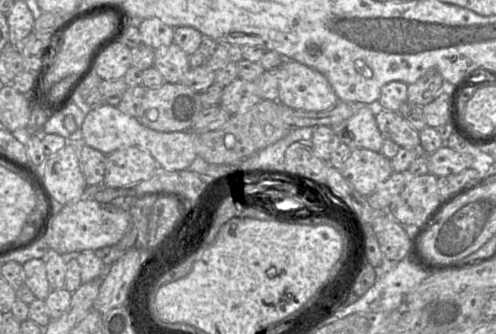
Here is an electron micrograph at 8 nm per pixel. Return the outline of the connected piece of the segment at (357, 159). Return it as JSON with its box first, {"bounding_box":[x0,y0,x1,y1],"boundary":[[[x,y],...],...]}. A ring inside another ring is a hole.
{"bounding_box":[341,148,394,196],"boundary":[[[352,148],[341,170],[344,178],[364,196],[370,196],[394,172],[390,159],[380,152]]]}

